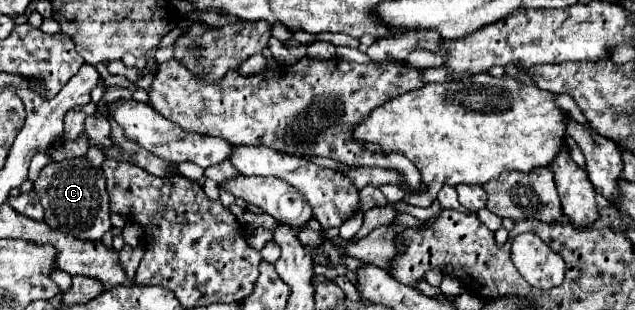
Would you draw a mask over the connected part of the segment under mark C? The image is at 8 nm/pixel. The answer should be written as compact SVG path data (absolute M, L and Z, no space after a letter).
M69 158L61 162L49 162L33 182L35 192L45 208L45 222L81 240L101 240L101 236L111 228L109 220L109 196L105 190L103 170L93 166L87 158Z

